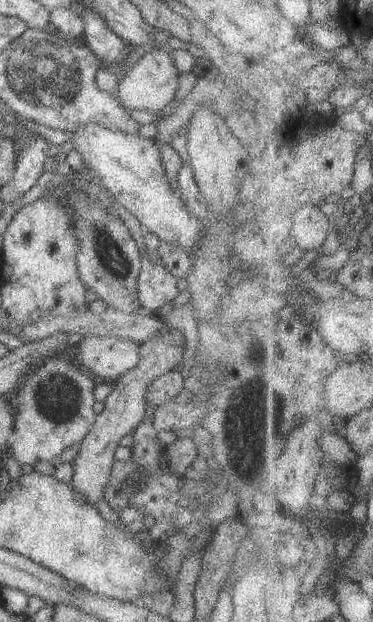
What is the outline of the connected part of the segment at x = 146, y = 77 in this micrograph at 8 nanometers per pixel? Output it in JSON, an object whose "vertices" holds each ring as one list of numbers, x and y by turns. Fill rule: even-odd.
{"vertices":[[165,46,161,50,146,51,143,58,135,64,126,74,125,79,120,79,117,88,118,94,115,96,119,104,128,110,143,110,151,114,164,113,164,108,172,100,175,99,177,93,180,92,178,81,181,73,175,68,173,58,169,54,171,48]]}

